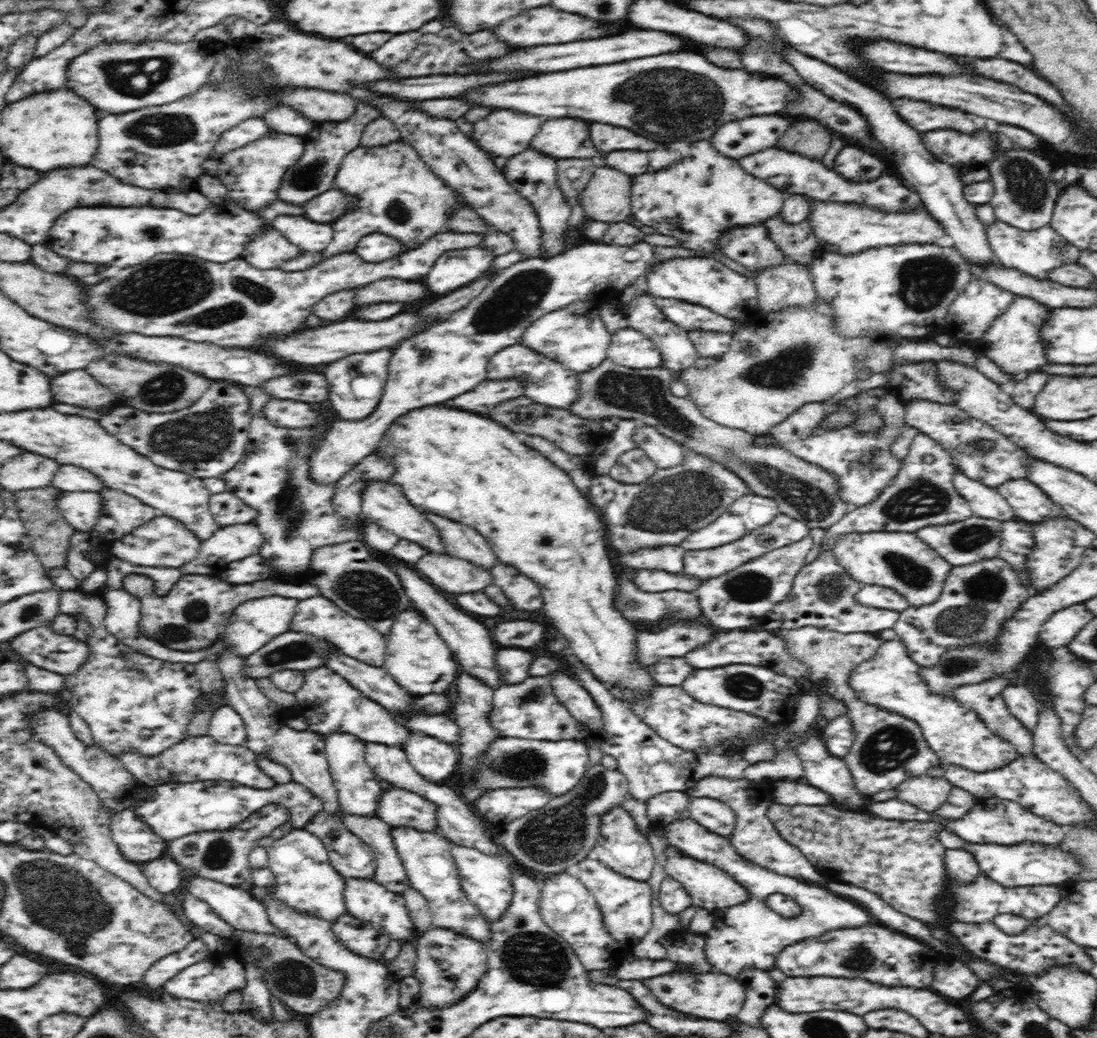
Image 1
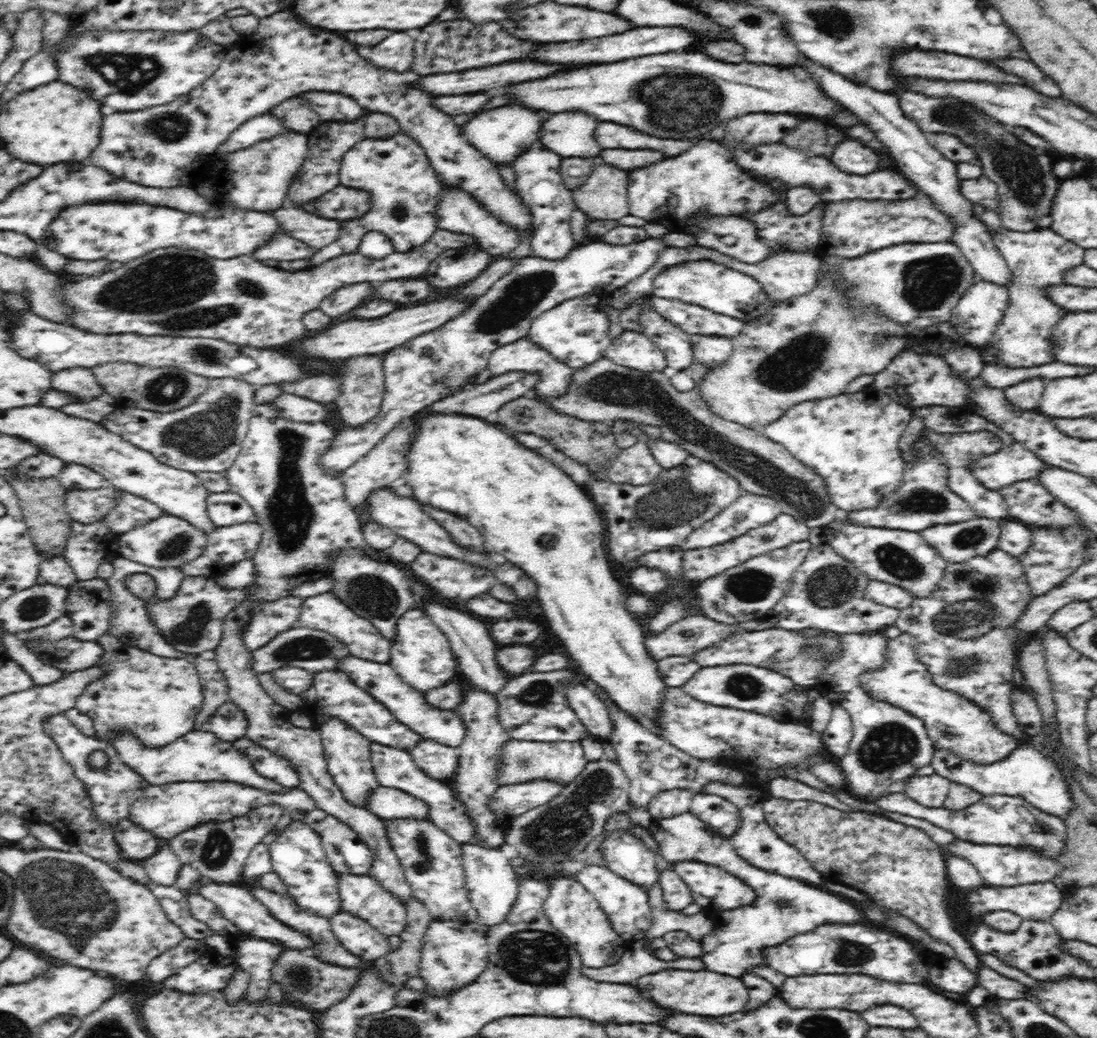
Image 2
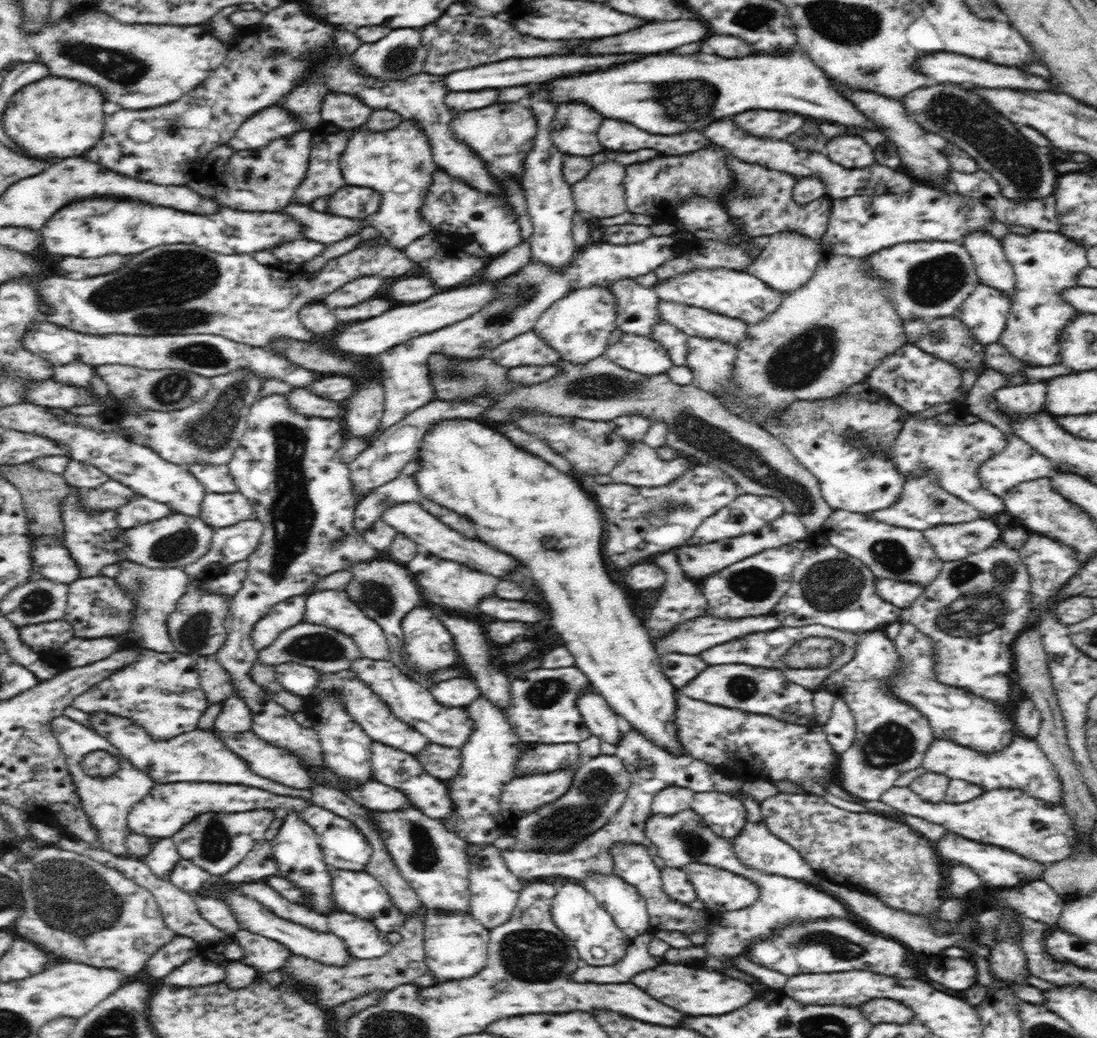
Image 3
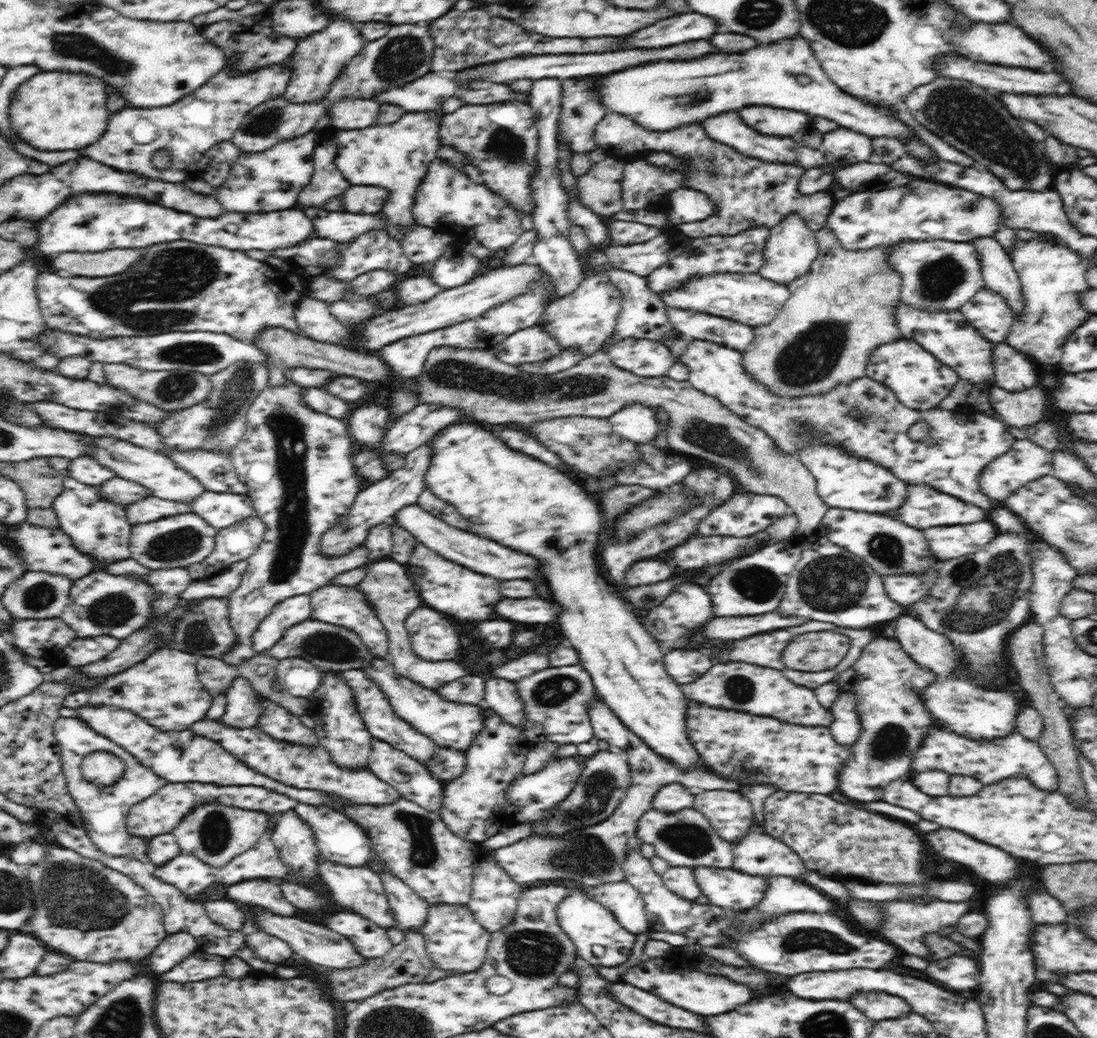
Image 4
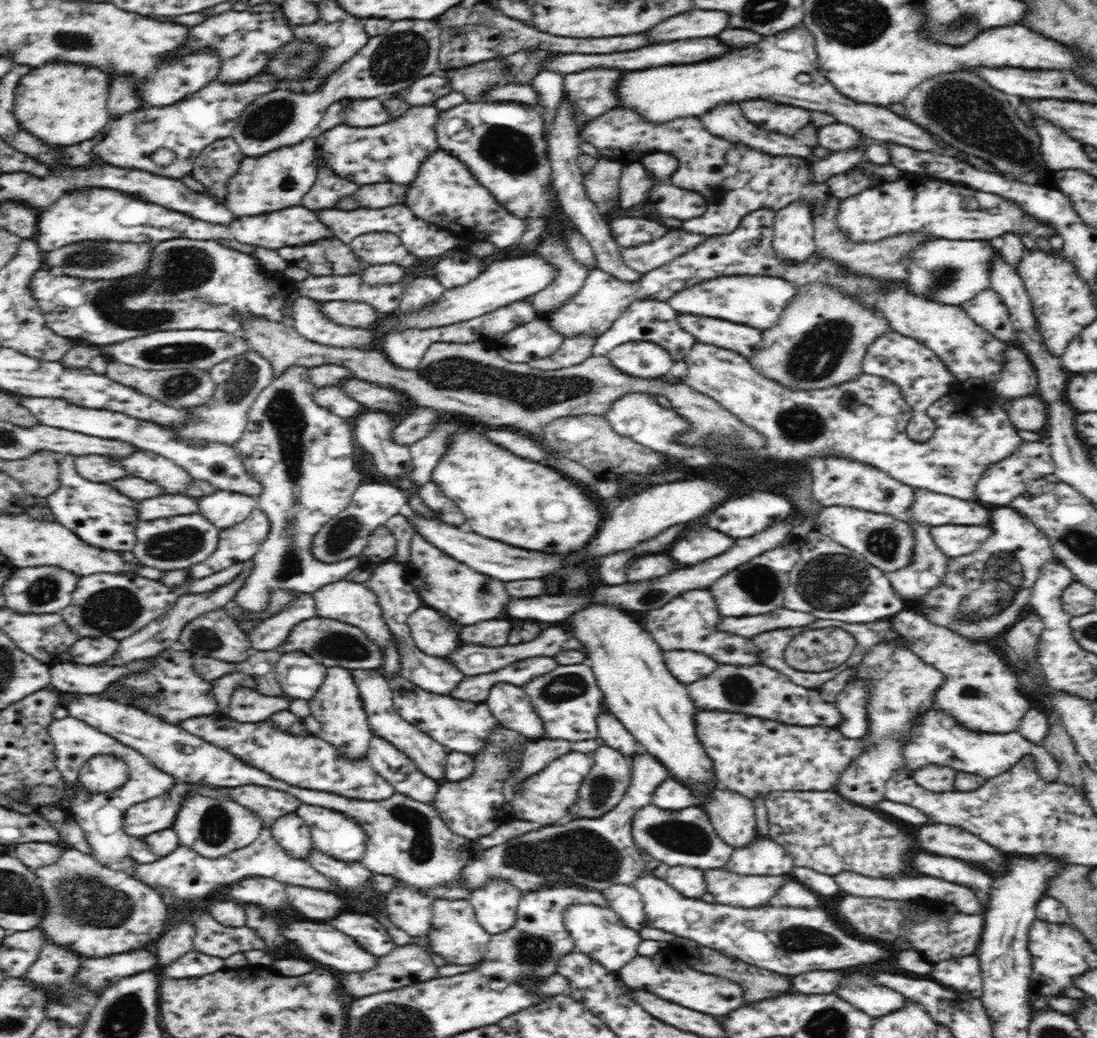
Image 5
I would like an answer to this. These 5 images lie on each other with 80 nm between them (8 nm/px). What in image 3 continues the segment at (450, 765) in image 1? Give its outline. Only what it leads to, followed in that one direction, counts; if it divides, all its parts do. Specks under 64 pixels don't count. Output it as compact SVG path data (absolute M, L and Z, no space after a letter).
M434 743L427 744L416 757L428 774L445 783L458 774L462 762L460 749Z

